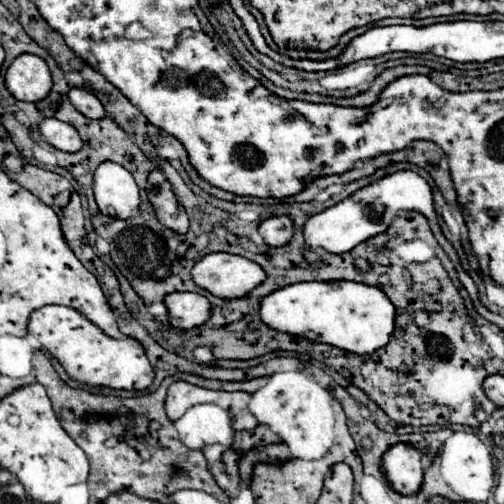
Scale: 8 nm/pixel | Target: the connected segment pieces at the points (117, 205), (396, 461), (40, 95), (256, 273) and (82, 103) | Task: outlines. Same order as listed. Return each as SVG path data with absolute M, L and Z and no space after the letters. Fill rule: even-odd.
M103 162L95 170L95 202L105 216L129 218L139 206L139 188L129 170L117 162Z
M395 444L383 454L383 470L389 486L405 496L417 494L423 484L421 454L411 444Z
M21 54L11 62L5 74L5 86L17 100L39 102L49 94L53 82L43 58L35 54Z
M211 252L203 256L193 266L191 276L199 288L223 300L243 298L267 278L257 262L227 252Z
M71 88L69 90L69 100L71 104L87 118L105 118L105 110L101 106L101 102L97 100L95 94L83 90L83 88Z

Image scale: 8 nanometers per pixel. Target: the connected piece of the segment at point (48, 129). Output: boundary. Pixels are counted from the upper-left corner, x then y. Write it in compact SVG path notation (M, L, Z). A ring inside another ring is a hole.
M45 118L39 126L39 132L51 146L63 152L77 152L83 146L77 130L71 124L61 122L57 118Z

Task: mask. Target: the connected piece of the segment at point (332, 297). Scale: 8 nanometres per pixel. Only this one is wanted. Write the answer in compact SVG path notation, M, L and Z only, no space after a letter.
M297 282L263 298L261 320L273 330L331 344L353 354L371 354L383 348L395 328L395 306L377 286L359 282Z

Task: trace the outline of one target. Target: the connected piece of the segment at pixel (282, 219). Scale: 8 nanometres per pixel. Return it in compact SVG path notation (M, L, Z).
M271 216L259 224L259 234L269 246L285 246L293 236L293 222L289 216Z

